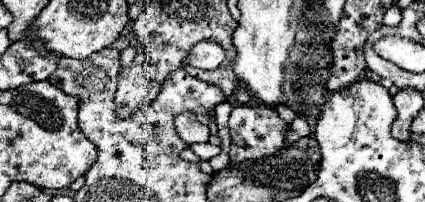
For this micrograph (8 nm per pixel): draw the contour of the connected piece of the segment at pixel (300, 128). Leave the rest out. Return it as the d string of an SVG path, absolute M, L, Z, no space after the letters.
M296 117L296 119L290 123L290 135L288 135L286 143L298 141L298 139L304 137L304 135L310 135L310 125L308 125L308 121L304 121L302 117Z

